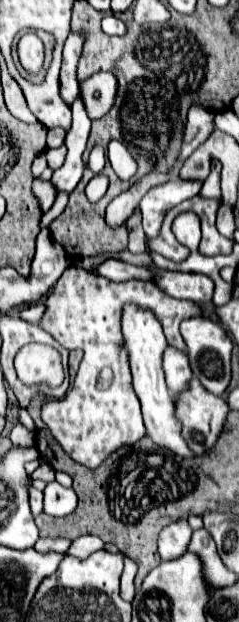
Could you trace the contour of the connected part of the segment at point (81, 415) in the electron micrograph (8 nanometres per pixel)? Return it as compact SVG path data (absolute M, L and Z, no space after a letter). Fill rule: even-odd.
M73 266L63 272L55 290L51 290L47 296L45 314L39 320L39 326L49 332L63 348L81 348L85 352L73 388L61 400L43 402L41 420L47 424L51 436L61 444L61 448L77 464L91 470L101 466L113 452L117 452L117 448L135 444L147 434L141 416L141 404L133 392L129 358L121 340L121 310L125 304L137 304L157 314L167 344L173 344L173 348L181 352L185 352L185 342L179 334L181 320L203 314L199 304L187 300L171 300L159 292L153 282L111 282L103 276Z

